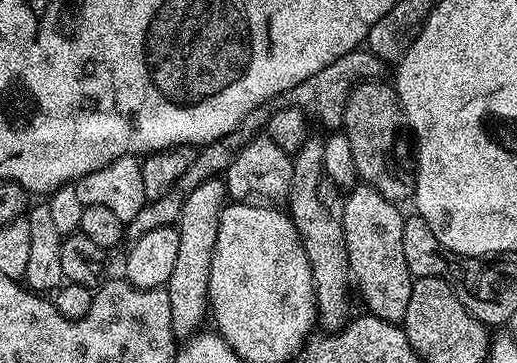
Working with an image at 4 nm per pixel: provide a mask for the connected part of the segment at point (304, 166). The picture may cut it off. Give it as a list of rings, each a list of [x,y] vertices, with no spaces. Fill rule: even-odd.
[[[308,135],[305,143],[293,154],[291,166],[293,167],[293,179],[289,179],[289,191],[285,202],[286,212],[291,218],[293,227],[297,227],[297,235],[301,239],[301,247],[305,247],[305,259],[309,259],[309,271],[311,272],[311,285],[315,289],[315,312],[317,325],[320,330],[334,331],[343,328],[352,316],[353,310],[347,303],[347,287],[351,287],[353,278],[349,267],[349,251],[345,247],[345,231],[340,218],[334,217],[325,209],[317,197],[317,187],[323,179],[323,164],[325,163],[325,147],[322,136]]]

